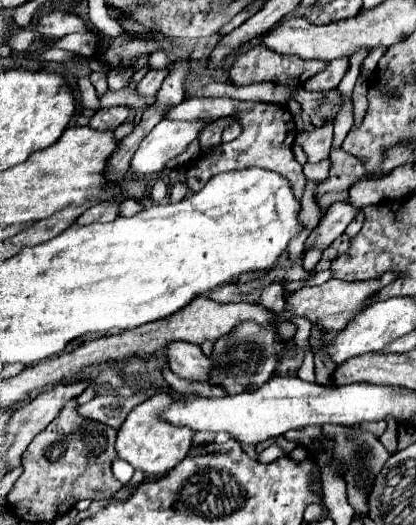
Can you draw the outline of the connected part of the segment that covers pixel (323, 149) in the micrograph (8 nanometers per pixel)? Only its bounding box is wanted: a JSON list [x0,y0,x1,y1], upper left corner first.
[295,124,333,164]

